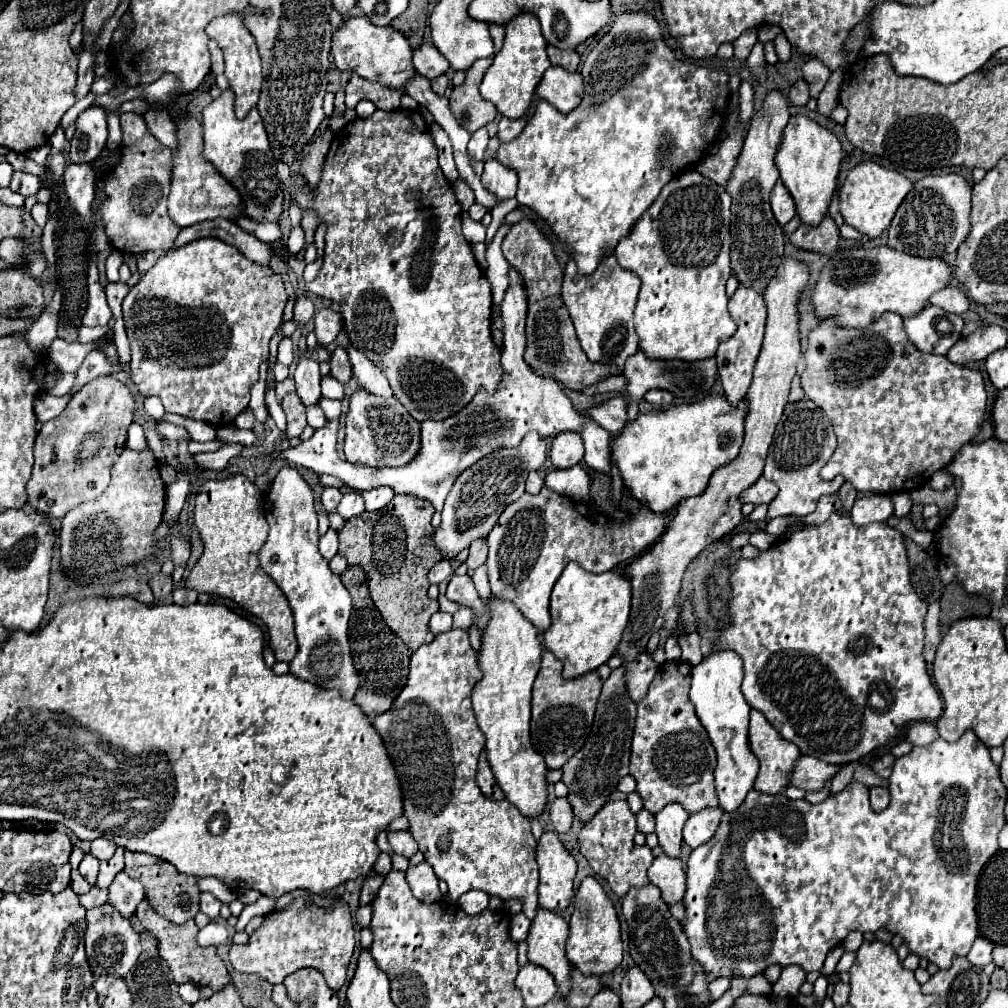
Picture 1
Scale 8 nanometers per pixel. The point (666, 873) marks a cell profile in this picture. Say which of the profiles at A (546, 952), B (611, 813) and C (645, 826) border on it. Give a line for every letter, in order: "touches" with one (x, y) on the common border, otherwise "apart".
A: apart
B: touches (647, 870)
C: apart

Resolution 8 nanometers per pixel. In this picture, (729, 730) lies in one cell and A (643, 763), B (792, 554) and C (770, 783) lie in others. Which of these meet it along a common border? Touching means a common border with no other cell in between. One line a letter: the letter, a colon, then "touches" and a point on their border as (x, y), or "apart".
A: touches (707, 735)
B: touches (743, 672)
C: touches (752, 750)

